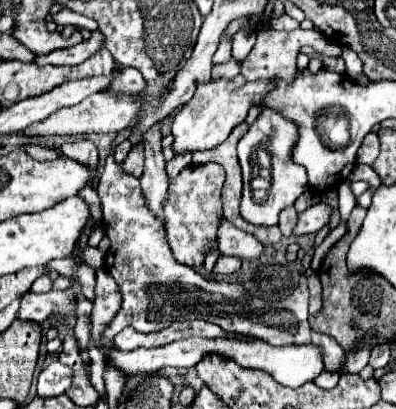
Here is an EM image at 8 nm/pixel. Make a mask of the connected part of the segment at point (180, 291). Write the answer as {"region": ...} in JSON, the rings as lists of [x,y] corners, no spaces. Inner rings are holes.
{"region":[[[109,156],[101,172],[97,194],[103,206],[103,228],[111,240],[111,248],[105,254],[105,270],[115,278],[123,296],[119,312],[103,330],[103,342],[99,344],[101,354],[107,352],[107,342],[111,342],[113,336],[127,326],[149,334],[167,328],[171,320],[207,320],[219,324],[227,332],[241,332],[261,338],[271,346],[301,346],[307,342],[311,342],[313,346],[323,346],[325,370],[339,370],[343,354],[333,354],[333,338],[313,332],[307,322],[307,284],[299,284],[289,298],[265,302],[247,294],[241,284],[229,284],[225,280],[205,280],[193,268],[177,262],[167,244],[161,220],[157,220],[145,208],[139,180],[131,178],[131,174],[123,174],[121,168],[115,164],[113,156]]]}

